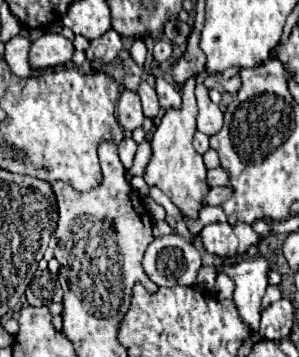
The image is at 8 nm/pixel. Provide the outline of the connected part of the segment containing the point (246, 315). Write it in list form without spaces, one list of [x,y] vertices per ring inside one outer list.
[[[258,254],[238,264],[224,266],[220,272],[226,272],[234,280],[234,302],[238,306],[240,320],[248,326],[250,334],[256,334],[260,326],[262,296],[268,286],[268,260]]]

